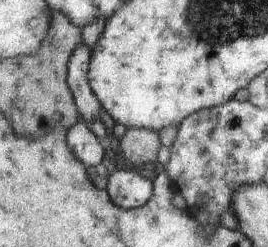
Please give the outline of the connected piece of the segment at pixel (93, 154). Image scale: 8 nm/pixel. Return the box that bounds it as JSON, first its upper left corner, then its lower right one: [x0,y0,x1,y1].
[68,122,106,167]

